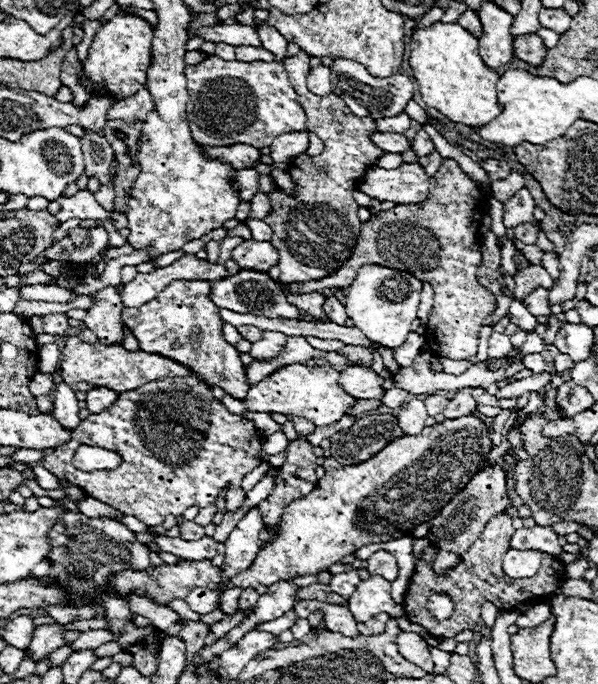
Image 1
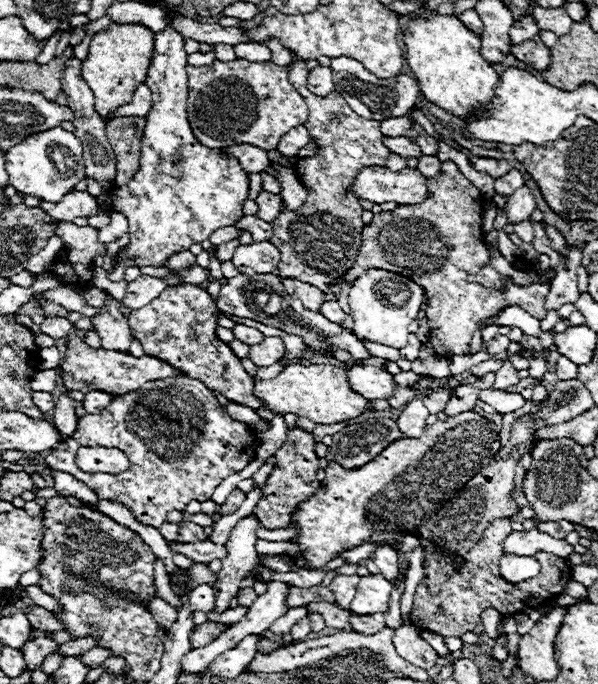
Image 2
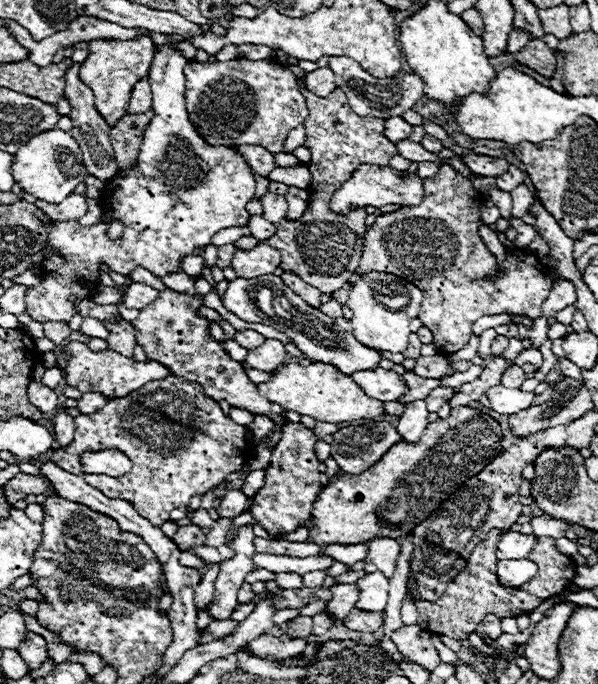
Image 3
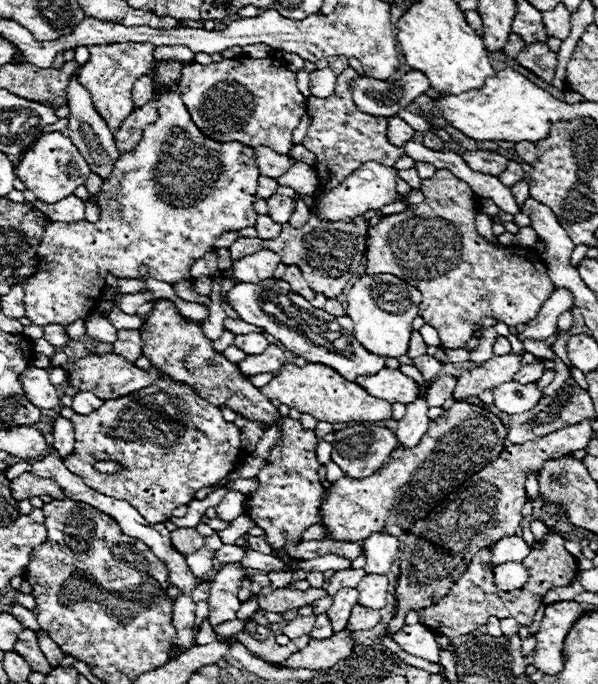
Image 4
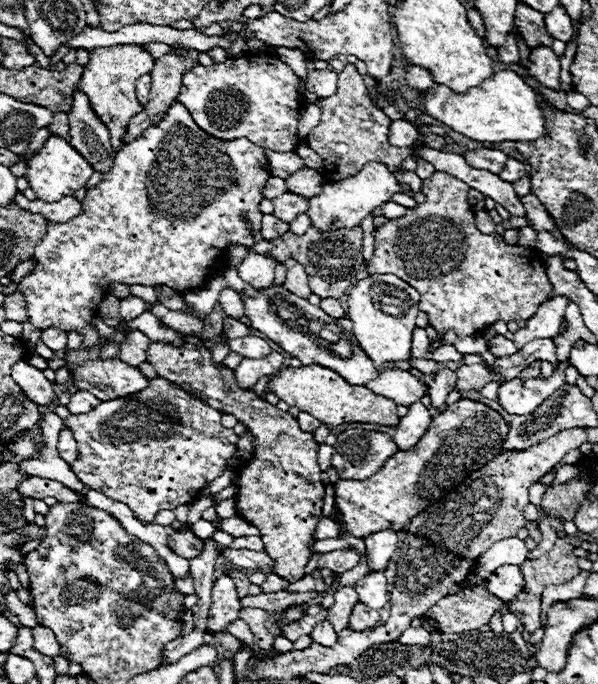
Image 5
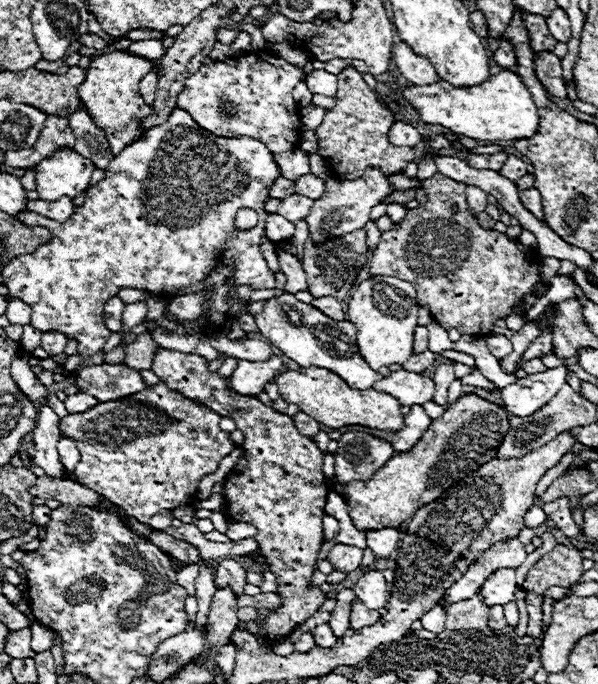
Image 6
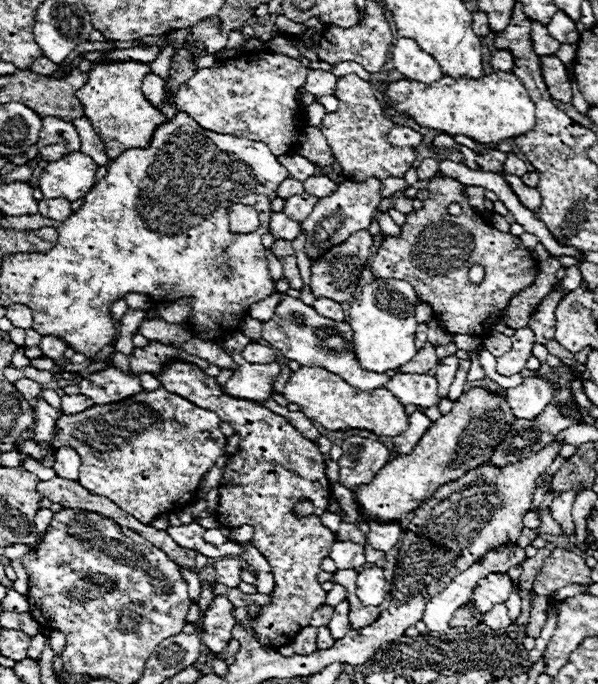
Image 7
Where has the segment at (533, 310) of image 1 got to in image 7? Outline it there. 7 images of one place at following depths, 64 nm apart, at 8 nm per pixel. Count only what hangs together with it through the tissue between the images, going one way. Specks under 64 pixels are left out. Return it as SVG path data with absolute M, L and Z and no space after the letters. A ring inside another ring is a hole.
M432 178L430 186L436 188L436 198L424 200L424 206L406 216L402 234L398 238L386 236L374 254L370 268L376 278L404 280L414 286L418 298L432 306L440 326L450 334L486 336L500 320L510 298L522 288L530 286L536 278L538 262L532 252L524 248L518 236L496 230L490 222L470 208L462 196L462 184L452 178ZM458 202L462 214L452 216L448 204ZM480 264L486 268L486 282L476 286L468 280L470 266Z

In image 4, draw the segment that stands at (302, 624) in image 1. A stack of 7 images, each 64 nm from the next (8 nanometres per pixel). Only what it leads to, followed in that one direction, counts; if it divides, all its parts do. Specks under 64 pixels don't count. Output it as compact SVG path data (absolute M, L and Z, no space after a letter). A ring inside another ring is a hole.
M296 616L294 620L288 620L282 626L282 634L288 636L290 640L306 636L306 634L310 634L310 630L314 626L314 620L316 620L316 616Z

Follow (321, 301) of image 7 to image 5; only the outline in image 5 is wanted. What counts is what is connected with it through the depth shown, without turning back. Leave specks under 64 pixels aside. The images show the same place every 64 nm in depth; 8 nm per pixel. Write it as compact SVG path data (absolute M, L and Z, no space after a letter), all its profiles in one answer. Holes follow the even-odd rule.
M322 298L318 306L320 306L326 314L330 314L332 318L346 318L346 312L344 312L340 300L336 300L336 298Z

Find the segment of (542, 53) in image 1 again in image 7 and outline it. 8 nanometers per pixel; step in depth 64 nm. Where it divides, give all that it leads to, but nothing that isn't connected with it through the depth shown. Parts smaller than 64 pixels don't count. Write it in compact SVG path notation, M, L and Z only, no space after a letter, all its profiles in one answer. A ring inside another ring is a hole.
M542 56L542 72L550 96L564 104L572 104L572 86L570 86L572 80L566 66L556 56Z

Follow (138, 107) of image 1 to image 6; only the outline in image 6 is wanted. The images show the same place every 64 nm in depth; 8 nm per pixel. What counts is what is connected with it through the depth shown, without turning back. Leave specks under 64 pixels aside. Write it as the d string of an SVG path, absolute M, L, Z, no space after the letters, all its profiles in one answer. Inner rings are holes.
M154 72L146 74L146 76L142 78L142 82L140 82L140 94L142 94L144 102L150 104L150 106L152 106L154 100L156 100L156 86L158 86L158 76L156 76Z

